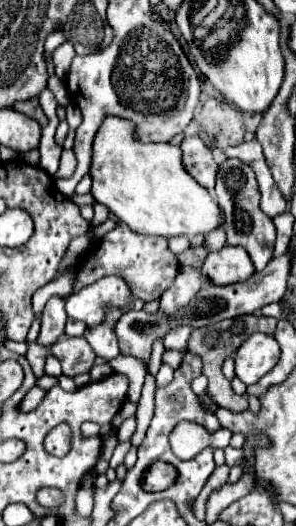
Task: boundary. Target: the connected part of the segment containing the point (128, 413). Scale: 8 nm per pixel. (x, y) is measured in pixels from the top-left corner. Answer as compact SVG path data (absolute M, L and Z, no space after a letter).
M125 401L125 403L123 403L123 407L121 407L121 411L113 417L111 425L113 425L115 429L119 429L119 427L121 427L121 423L123 423L125 419L129 419L129 417L133 417L133 415L135 415L135 409L137 409L137 405L133 405L133 403Z

